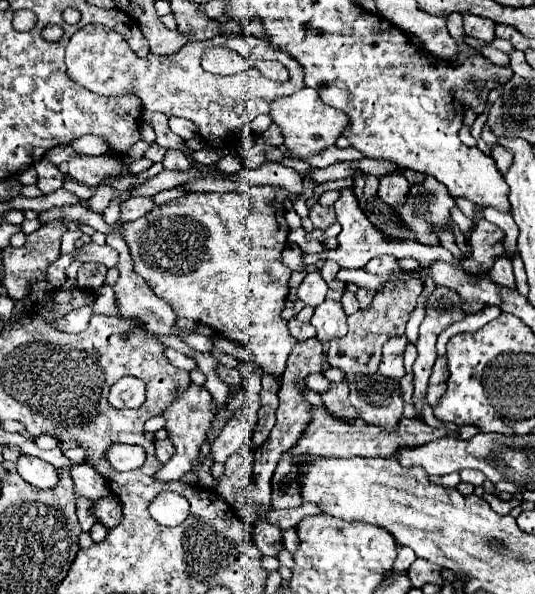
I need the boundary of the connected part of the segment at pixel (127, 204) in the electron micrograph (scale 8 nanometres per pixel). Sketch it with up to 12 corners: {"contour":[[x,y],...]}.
{"contour":[[129,198],[121,205],[119,224],[141,218],[155,204],[151,198]]}

